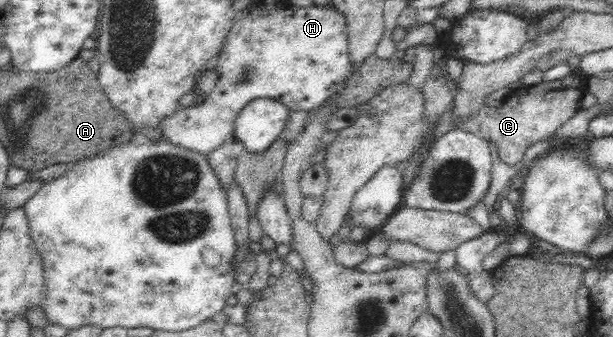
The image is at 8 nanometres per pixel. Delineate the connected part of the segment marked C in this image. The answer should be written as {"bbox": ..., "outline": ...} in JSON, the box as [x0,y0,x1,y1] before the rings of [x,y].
{"bbox":[458,70,590,167],"outline":[[[577,70],[556,81],[543,80],[532,86],[522,85],[519,89],[512,90],[500,105],[485,105],[476,116],[461,120],[458,129],[480,136],[486,141],[493,141],[502,163],[509,167],[516,165],[522,161],[530,145],[555,136],[555,132],[581,110],[581,97],[586,92],[585,81],[588,77],[590,75]]]}

